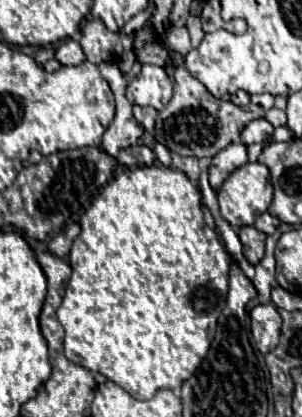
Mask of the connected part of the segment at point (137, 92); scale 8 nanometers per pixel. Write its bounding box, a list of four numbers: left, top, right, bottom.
[126,65,172,111]

